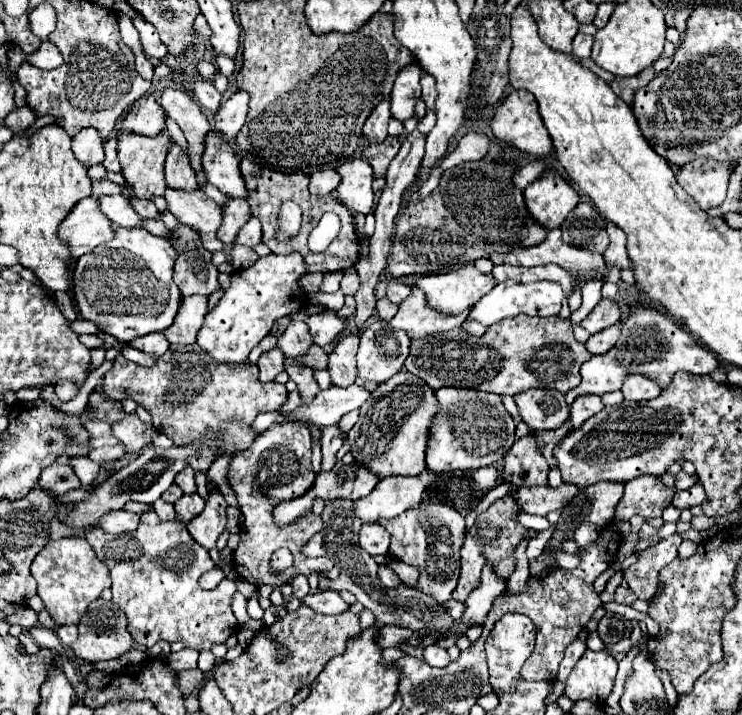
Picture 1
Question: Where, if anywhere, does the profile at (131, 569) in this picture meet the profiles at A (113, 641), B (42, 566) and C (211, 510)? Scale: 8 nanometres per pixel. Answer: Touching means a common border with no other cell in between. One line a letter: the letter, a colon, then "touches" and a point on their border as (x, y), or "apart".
A: touches (125, 620)
B: touches (99, 558)
C: touches (193, 539)

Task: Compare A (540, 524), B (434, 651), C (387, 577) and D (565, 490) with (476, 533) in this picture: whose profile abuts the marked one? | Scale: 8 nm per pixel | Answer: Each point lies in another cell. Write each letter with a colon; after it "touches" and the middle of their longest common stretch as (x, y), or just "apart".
A: touches (518, 522)
B: apart
C: apart
D: touches (515, 501)

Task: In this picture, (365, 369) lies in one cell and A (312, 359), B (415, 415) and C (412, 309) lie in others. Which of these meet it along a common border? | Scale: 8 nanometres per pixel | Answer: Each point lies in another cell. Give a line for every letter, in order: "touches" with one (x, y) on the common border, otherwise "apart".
A: apart
B: touches (391, 376)
C: touches (399, 328)

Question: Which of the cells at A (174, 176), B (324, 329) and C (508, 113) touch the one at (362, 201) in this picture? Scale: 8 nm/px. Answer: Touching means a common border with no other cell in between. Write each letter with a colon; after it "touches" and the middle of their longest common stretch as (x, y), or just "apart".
A: apart
B: apart
C: apart

